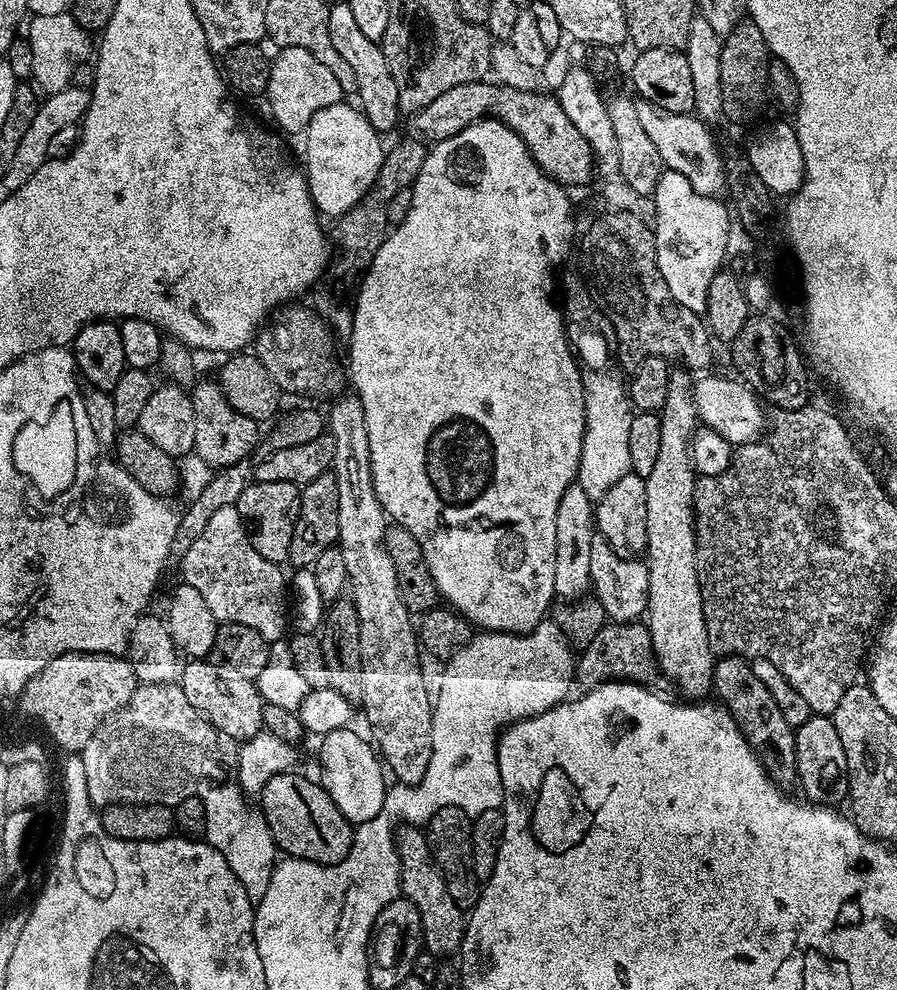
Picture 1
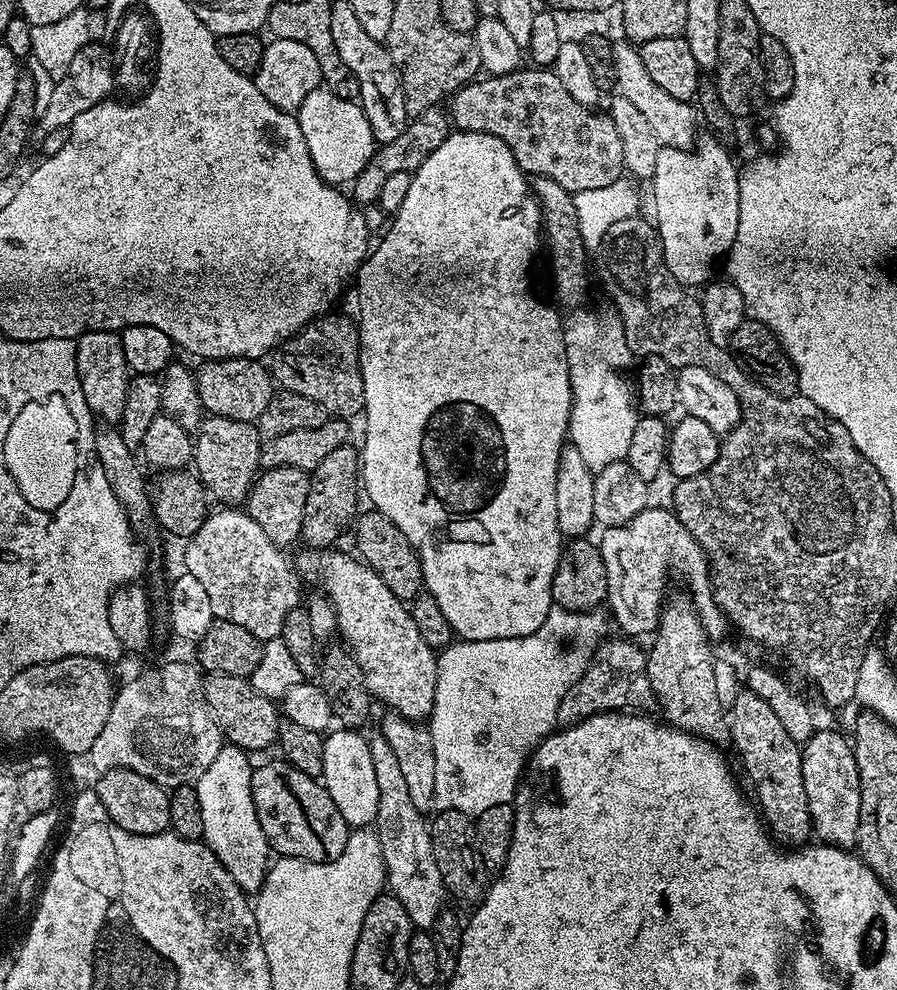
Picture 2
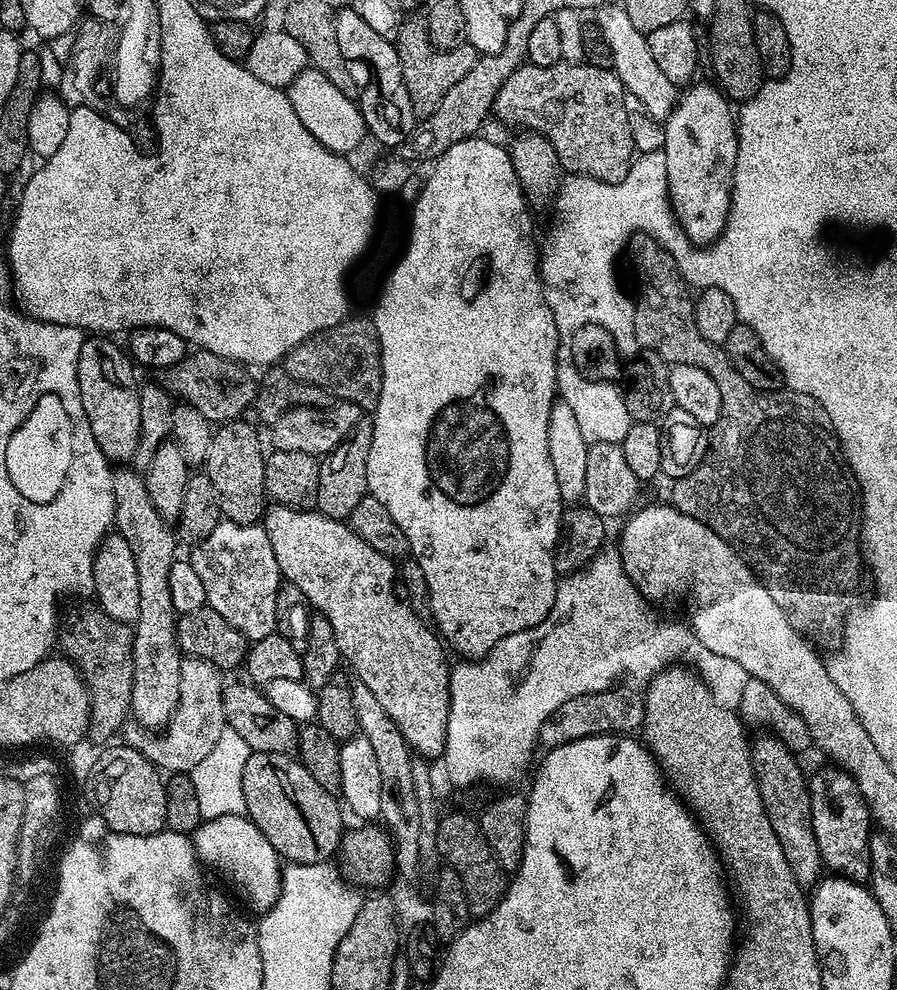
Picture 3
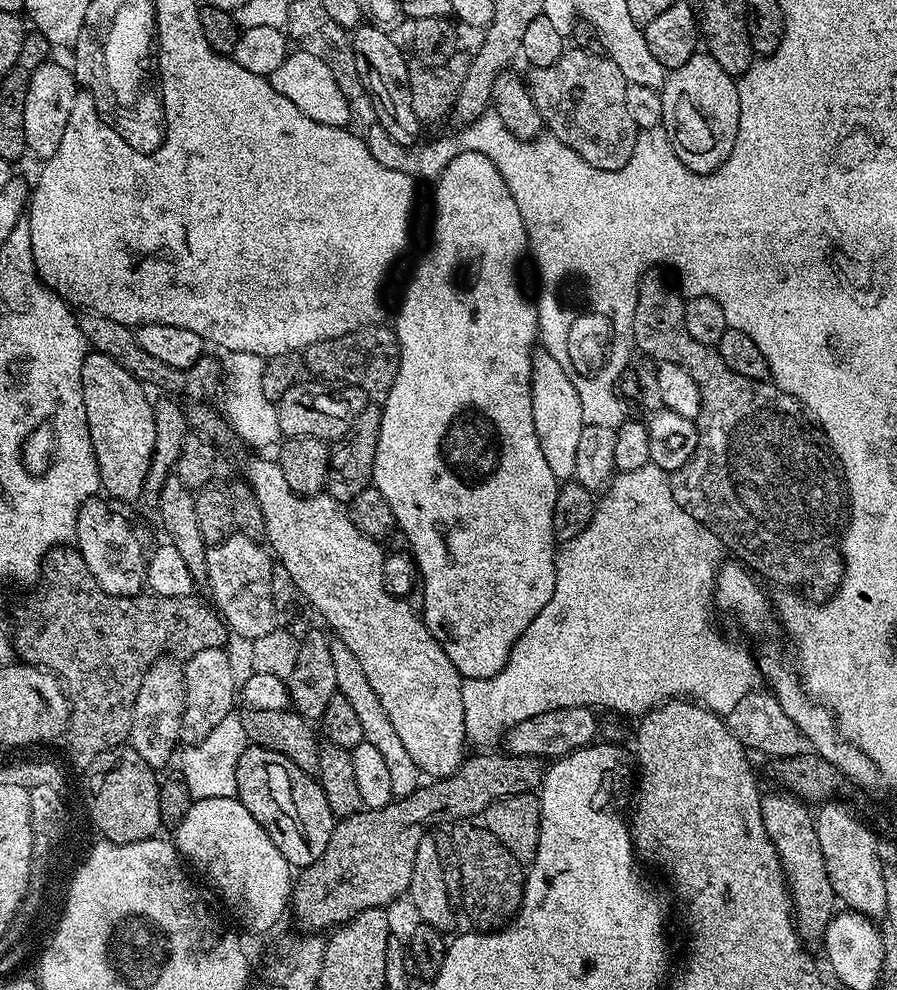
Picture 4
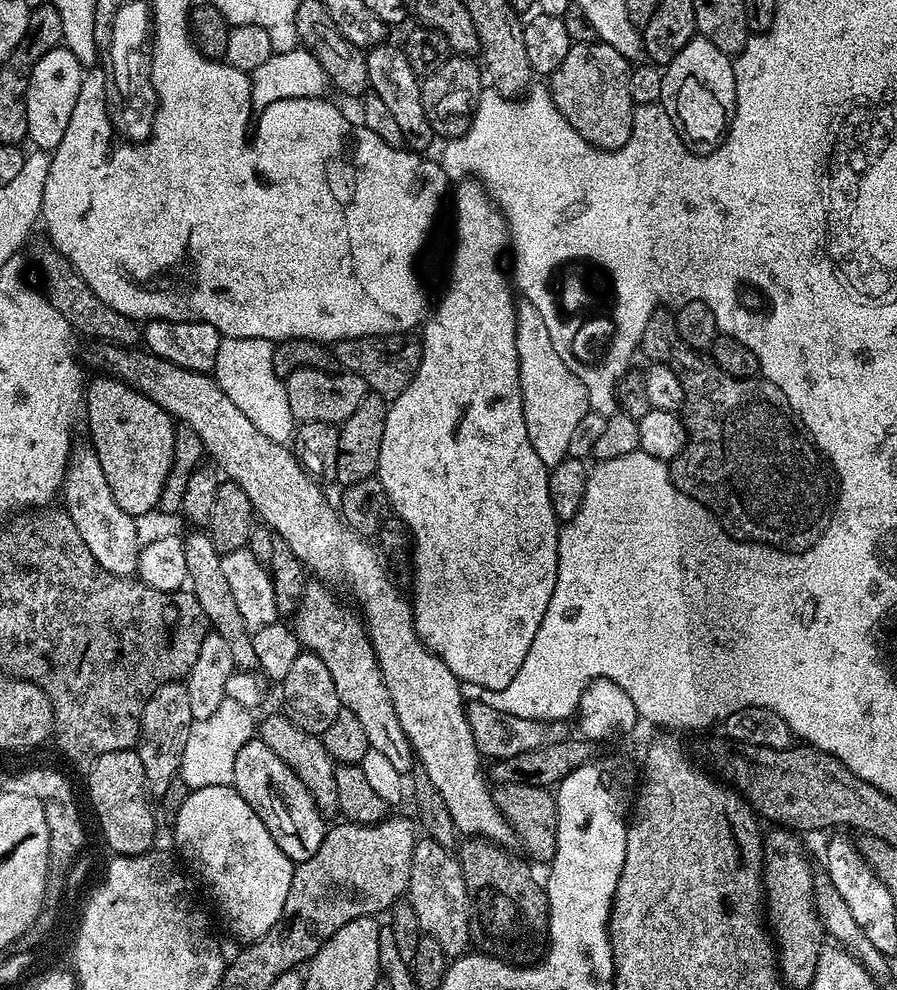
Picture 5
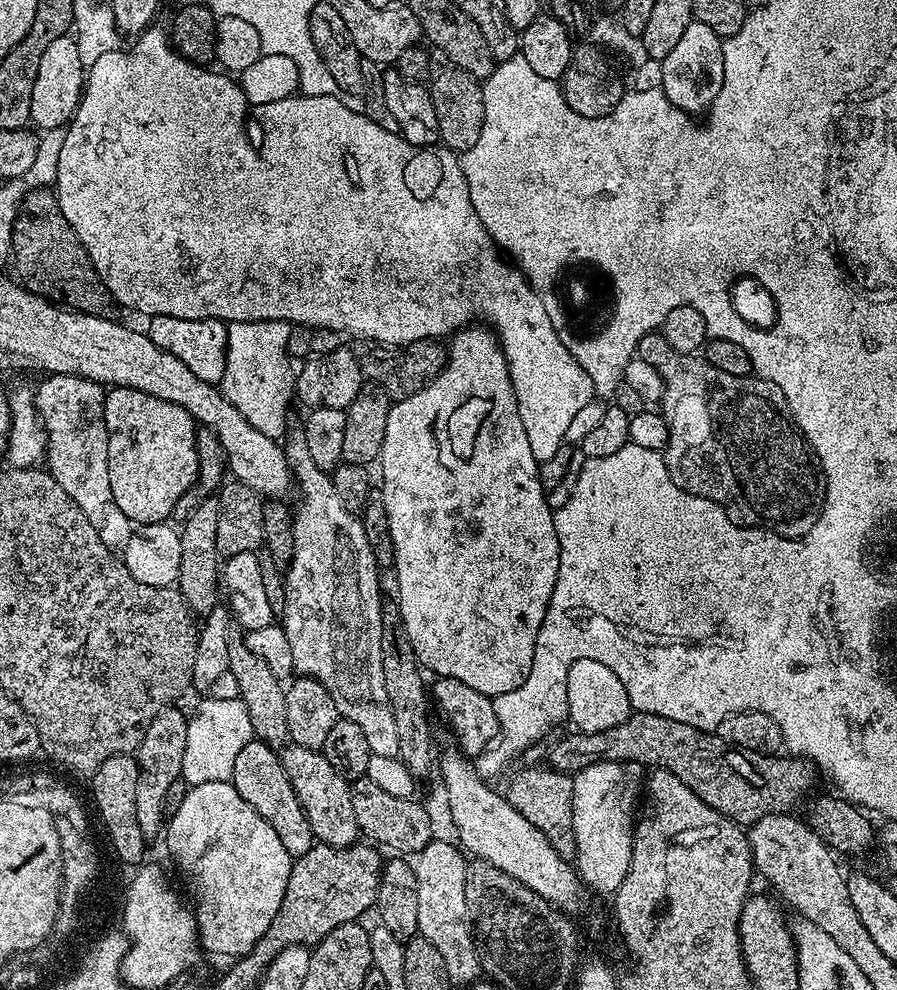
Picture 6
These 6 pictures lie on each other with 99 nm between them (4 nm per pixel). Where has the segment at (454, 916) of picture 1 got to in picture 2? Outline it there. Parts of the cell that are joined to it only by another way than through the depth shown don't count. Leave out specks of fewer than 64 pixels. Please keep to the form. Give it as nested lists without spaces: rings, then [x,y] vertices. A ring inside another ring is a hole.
[[[382,735],[373,736],[368,745],[378,781],[378,814],[374,831],[384,859],[386,888],[398,898],[398,902],[402,902],[402,906],[406,906],[406,914],[410,914],[413,925],[417,929],[428,930],[446,908],[444,879],[432,853],[432,829],[425,813],[420,812],[410,798],[402,769],[398,766],[394,750],[390,750],[390,742],[386,742]]]

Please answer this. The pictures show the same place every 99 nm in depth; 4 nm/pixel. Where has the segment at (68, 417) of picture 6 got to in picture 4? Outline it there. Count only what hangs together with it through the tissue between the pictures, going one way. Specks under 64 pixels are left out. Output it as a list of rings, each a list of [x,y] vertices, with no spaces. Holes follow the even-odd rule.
[[[93,498],[84,501],[76,519],[75,547],[86,562],[94,582],[111,596],[139,596],[146,588],[146,548],[140,545],[132,524],[120,512],[111,508],[107,499]]]

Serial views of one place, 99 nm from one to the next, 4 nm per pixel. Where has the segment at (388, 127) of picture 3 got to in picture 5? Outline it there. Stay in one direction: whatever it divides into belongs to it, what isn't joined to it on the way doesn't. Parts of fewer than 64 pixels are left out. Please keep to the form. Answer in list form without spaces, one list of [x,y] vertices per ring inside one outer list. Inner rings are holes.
[[[385,42],[367,49],[366,74],[369,89],[386,102],[387,109],[391,111],[391,117],[398,122],[405,145],[412,150],[425,150],[424,148],[430,147],[432,140],[434,141],[434,133],[426,118],[426,110],[422,110],[421,77],[416,75],[410,62],[406,62],[403,47],[399,43]]]

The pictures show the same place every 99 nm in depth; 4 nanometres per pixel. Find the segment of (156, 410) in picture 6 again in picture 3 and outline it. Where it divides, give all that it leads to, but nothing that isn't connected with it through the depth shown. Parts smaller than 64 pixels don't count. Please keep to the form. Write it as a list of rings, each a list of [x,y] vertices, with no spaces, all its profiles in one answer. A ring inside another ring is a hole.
[[[92,334],[85,339],[76,363],[78,390],[86,418],[90,422],[90,430],[94,434],[94,442],[98,442],[104,457],[110,462],[128,462],[136,453],[140,441],[140,390],[133,361],[127,351],[121,345],[119,348],[112,340],[115,339],[104,334]]]

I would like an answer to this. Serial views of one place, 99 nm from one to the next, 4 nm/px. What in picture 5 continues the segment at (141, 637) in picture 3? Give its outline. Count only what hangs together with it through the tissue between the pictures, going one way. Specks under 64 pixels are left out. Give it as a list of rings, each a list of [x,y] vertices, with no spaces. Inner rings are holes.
[[[183,683],[163,684],[146,702],[140,719],[138,751],[146,774],[146,786],[153,797],[166,794],[170,782],[180,775],[182,754],[186,750],[186,738],[190,738],[192,721],[190,694]]]

